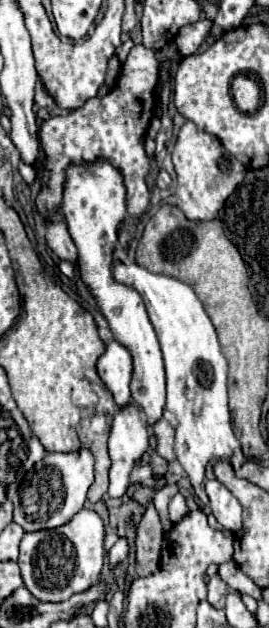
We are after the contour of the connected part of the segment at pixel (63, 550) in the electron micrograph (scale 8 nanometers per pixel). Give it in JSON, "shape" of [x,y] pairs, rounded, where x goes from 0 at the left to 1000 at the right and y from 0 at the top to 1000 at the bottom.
{"shape":[[[301,811],[257,833],[212,842],[93,849],[63,890],[93,935],[152,957],[242,957],[271,944],[361,928],[390,890],[383,830],[346,811]]]}

